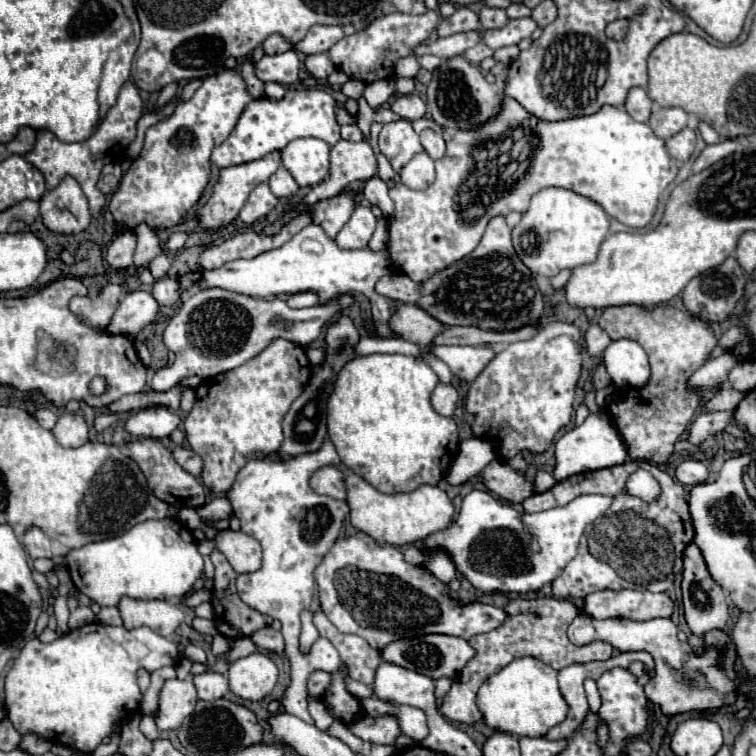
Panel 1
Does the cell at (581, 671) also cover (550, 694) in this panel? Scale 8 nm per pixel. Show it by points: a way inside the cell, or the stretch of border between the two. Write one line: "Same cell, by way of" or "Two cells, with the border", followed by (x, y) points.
Two cells, with the border (545, 737), (546, 733), (554, 725), (564, 721), (568, 714), (568, 704), (565, 704), (564, 698), (561, 696), (557, 672)

